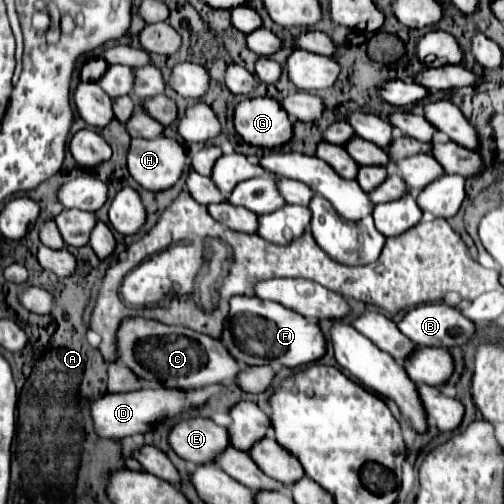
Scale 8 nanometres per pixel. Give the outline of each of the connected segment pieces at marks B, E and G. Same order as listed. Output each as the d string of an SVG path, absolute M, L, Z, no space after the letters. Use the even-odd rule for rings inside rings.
M425 303L425 305L413 307L397 323L397 327L417 347L463 347L465 343L477 337L475 325L467 317L463 317L455 307L449 307L445 303Z
M205 417L179 419L171 427L167 439L171 449L181 459L195 465L215 461L213 453L219 453L219 449L225 449L229 445L227 429Z
M269 97L237 103L233 111L233 125L247 143L259 147L279 147L293 135L287 113L283 113L283 107Z

